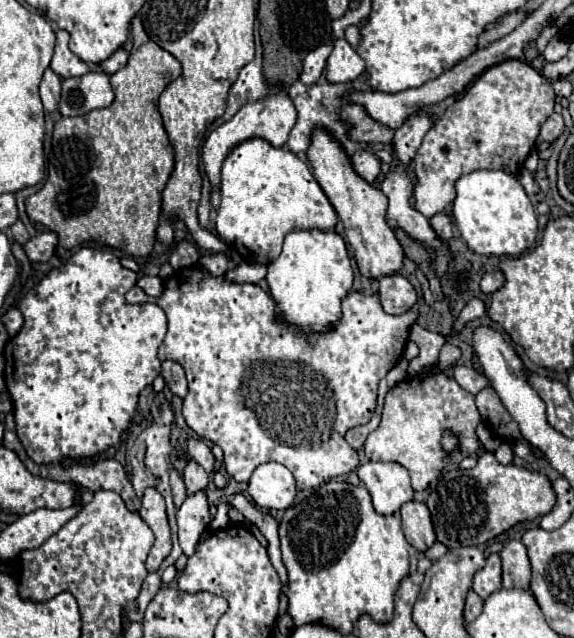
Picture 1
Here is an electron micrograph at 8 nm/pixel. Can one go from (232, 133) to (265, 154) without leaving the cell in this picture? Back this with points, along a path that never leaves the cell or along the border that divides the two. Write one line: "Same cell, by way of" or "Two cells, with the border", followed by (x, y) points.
Two cells, with the border (220, 190), (220, 172), (223, 161), (241, 143), (249, 139), (259, 138), (276, 148), (287, 146)

